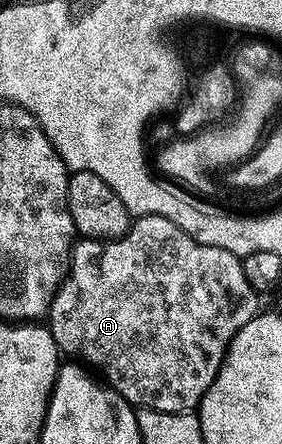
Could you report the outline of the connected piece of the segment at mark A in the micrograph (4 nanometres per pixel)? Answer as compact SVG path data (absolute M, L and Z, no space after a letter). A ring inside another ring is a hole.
M154 213L148 217L135 217L124 237L116 237L110 241L79 239L74 242L69 272L64 276L58 291L55 292L55 298L49 310L49 318L51 317L49 328L60 354L67 356L68 353L71 356L68 358L82 359L92 370L100 369L95 371L102 374L111 388L116 389L130 405L162 413L189 413L198 410L199 400L205 395L205 391L209 391L213 379L217 379L219 368L227 358L227 348L231 346L232 339L241 331L241 327L245 327L245 323L249 323L260 312L259 301L261 301L260 294L256 293L249 279L245 279L243 262L240 258L221 247L213 247L193 239L184 229L177 227L177 223L158 217Z

